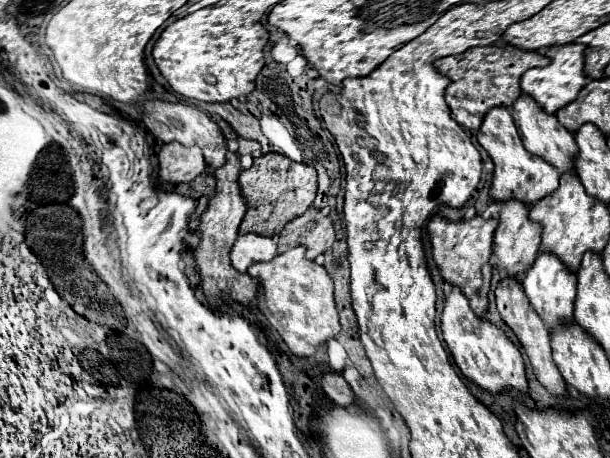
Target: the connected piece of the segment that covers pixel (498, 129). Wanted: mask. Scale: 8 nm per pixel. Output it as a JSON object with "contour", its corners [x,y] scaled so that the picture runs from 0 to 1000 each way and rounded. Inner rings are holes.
{"contour":[[[811,234],[795,251],[789,282],[782,290],[782,308],[802,334],[811,360],[805,417],[802,417],[802,430],[808,439],[821,443],[821,439],[848,434],[861,448],[874,448],[877,439],[903,426],[903,417],[916,408],[916,386],[920,386],[916,373],[907,360],[884,347],[880,338],[870,338],[861,330],[854,299],[848,290],[848,277],[841,269],[841,255],[828,234]]]}

